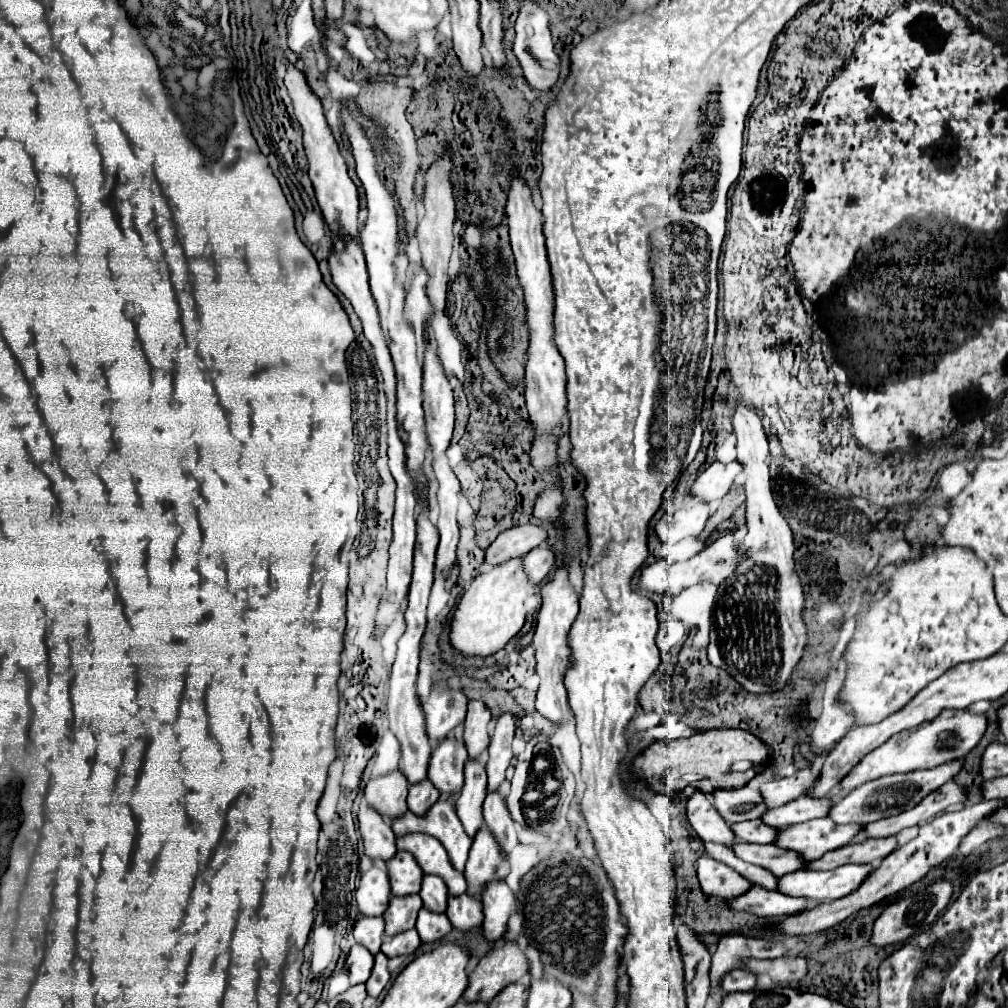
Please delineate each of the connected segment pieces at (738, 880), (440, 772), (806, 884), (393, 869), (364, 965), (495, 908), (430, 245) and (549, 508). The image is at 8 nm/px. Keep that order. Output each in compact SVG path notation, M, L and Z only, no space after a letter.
M702 855L698 859L698 881L706 895L722 899L738 897L740 893L746 893L746 889L750 889L750 881L708 855Z
M442 739L438 747L432 751L428 765L428 779L434 783L442 795L454 795L464 785L464 761L466 761L466 745L460 739Z
M842 865L836 871L798 871L778 879L778 893L806 897L814 901L832 901L850 895L872 871L870 865Z
M396 851L396 855L386 861L392 895L412 895L420 891L422 869L406 851Z
M354 945L354 947L350 949L348 959L346 959L346 971L348 971L348 975L350 975L352 985L356 985L356 983L366 983L368 977L370 977L372 965L374 965L374 955L372 955L366 947Z
M490 881L480 895L484 905L484 935L498 941L506 933L506 923L514 907L514 895L506 881Z
M448 155L444 159L438 159L428 173L424 175L426 179L426 193L424 193L424 217L420 219L418 227L416 227L416 239L420 241L420 251L422 251L422 263L430 275L428 281L428 297L432 303L434 311L444 311L446 305L446 291L448 291L448 261L452 255L452 247L454 247L454 219L456 219L456 211L454 211L454 197L452 197L452 183L450 183L450 161Z
M550 487L550 489L546 489L538 497L538 501L534 505L534 515L538 519L544 519L544 521L552 521L554 523L558 519L558 515L560 515L562 501L564 501L564 497L562 497L560 489L558 487Z

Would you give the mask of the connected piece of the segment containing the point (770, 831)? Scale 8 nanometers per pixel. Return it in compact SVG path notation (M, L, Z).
M760 819L734 823L730 825L730 829L734 829L738 841L746 841L746 843L770 843L776 839L776 829L764 825Z

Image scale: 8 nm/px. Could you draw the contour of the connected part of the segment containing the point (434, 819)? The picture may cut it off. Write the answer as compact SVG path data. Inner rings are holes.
M452 797L438 799L432 805L432 809L422 817L418 817L416 813L406 811L404 817L392 819L392 829L394 829L396 835L428 833L428 835L436 837L446 847L452 865L456 869L464 869L472 839L462 829L462 823L456 815Z

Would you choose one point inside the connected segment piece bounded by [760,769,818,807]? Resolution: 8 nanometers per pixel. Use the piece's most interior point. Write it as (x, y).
(776, 793)

